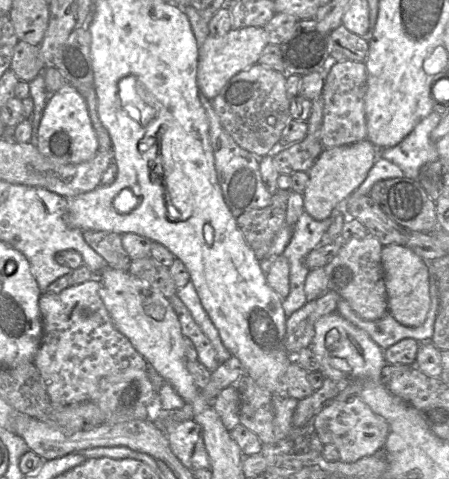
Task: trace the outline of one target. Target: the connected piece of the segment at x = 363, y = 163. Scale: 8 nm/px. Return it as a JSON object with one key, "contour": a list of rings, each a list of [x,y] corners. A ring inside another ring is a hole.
{"contour":[[[368,139],[324,149],[308,171],[309,180],[303,191],[304,211],[317,221],[330,217],[335,207],[363,183],[378,156],[379,150]]]}

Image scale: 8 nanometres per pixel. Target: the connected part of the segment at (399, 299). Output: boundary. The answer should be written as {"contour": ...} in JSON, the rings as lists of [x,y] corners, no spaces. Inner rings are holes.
{"contour":[[[406,245],[383,246],[381,256],[388,311],[404,326],[420,326],[425,321],[431,304],[427,262]]]}

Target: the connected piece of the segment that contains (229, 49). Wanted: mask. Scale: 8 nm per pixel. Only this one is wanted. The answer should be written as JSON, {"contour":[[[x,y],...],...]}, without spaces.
{"contour":[[[263,27],[232,28],[220,37],[208,35],[202,46],[199,47],[197,67],[199,91],[209,100],[215,98],[233,76],[258,63],[258,59],[267,44],[268,38]]]}

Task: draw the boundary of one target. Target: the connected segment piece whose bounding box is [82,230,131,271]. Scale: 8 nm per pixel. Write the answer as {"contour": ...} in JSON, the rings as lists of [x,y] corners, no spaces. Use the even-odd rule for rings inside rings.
{"contour":[[[82,231],[87,244],[98,253],[109,267],[128,271],[131,259],[122,246],[121,235],[106,231]]]}

